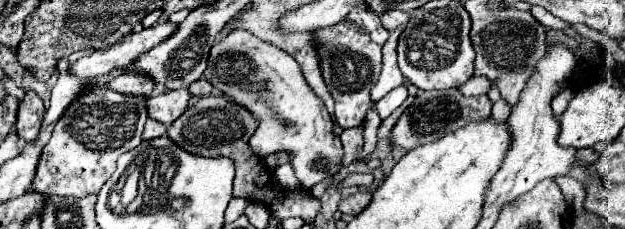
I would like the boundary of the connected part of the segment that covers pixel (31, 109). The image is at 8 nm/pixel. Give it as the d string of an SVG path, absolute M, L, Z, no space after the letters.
M26 92L24 100L18 106L18 120L16 120L16 132L18 136L30 144L38 138L42 116L44 116L44 104L36 92Z

